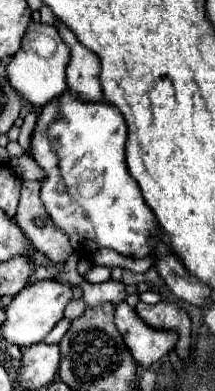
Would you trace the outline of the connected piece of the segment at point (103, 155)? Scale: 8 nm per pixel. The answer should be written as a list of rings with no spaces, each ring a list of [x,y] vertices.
[[[70,90],[56,98],[50,106],[42,108],[42,116],[38,118],[32,136],[32,156],[38,166],[48,174],[48,178],[42,180],[44,206],[46,210],[50,210],[52,222],[62,228],[70,238],[74,238],[74,246],[82,246],[80,254],[92,254],[98,250],[98,244],[104,244],[104,248],[112,248],[124,256],[144,258],[152,256],[154,248],[150,246],[150,240],[160,238],[158,220],[154,218],[154,212],[146,206],[138,184],[126,170],[126,138],[126,122],[118,108],[106,102],[82,102]]]

